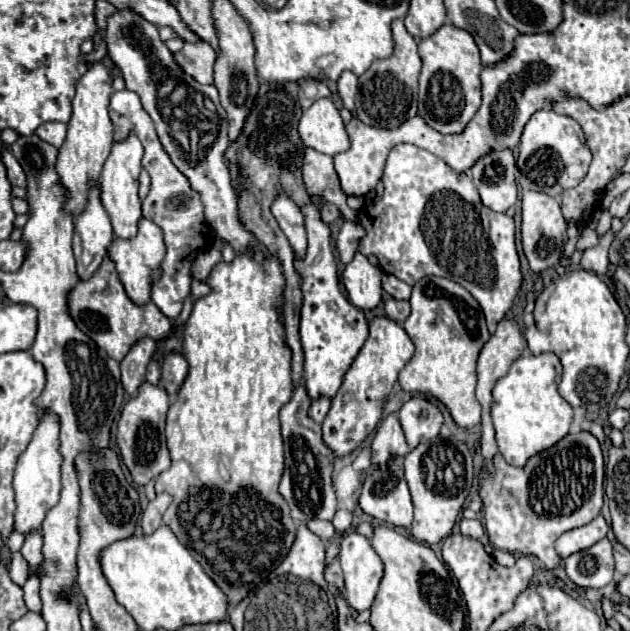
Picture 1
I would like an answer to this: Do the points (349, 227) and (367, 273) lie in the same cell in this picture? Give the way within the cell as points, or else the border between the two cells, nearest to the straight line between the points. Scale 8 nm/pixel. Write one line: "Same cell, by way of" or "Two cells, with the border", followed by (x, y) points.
Two cells, with the border (342, 266), (349, 264), (354, 259), (355, 253), (358, 253), (359, 251)

